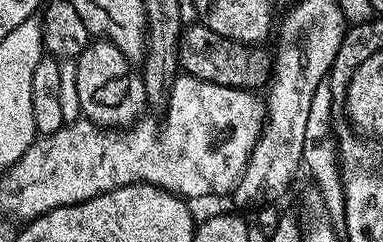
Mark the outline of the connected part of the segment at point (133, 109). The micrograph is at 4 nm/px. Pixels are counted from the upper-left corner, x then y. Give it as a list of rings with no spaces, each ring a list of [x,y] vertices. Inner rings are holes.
[[[105,38],[91,39],[90,45],[76,58],[76,94],[80,94],[82,116],[102,128],[128,128],[135,120],[143,119],[147,111],[146,91],[142,81],[141,71],[136,70],[131,60],[126,58],[121,50]]]

